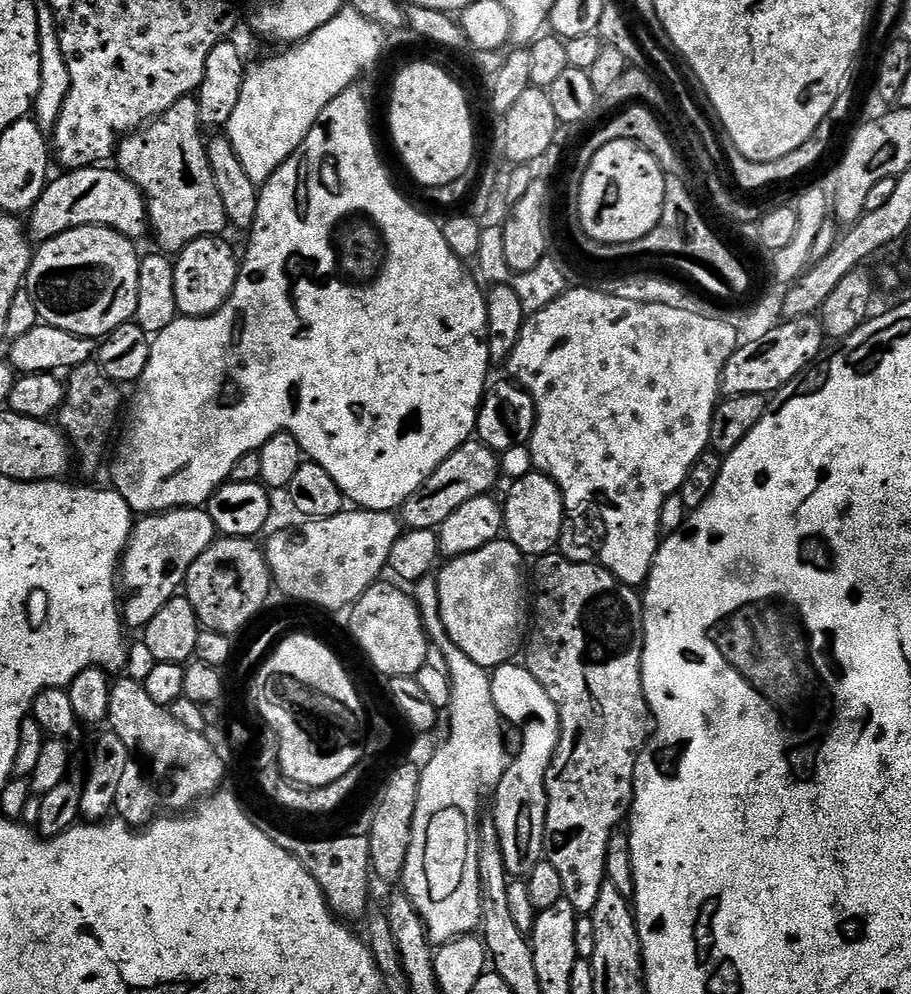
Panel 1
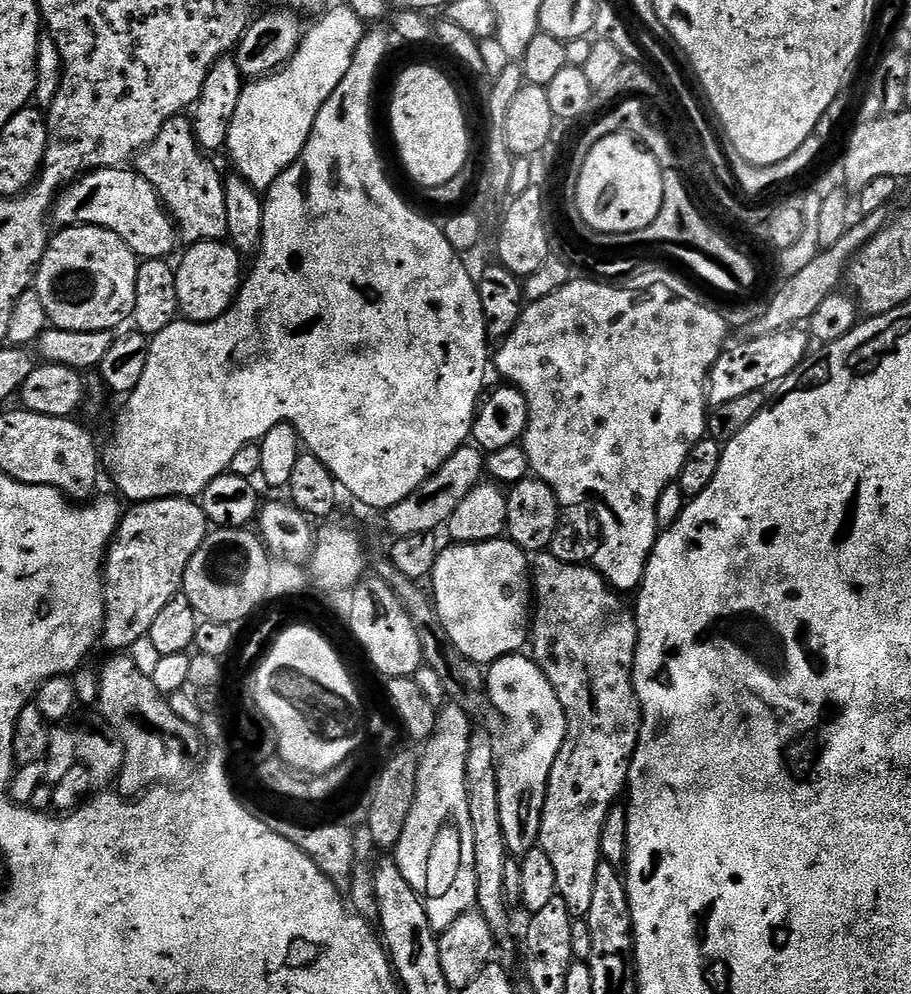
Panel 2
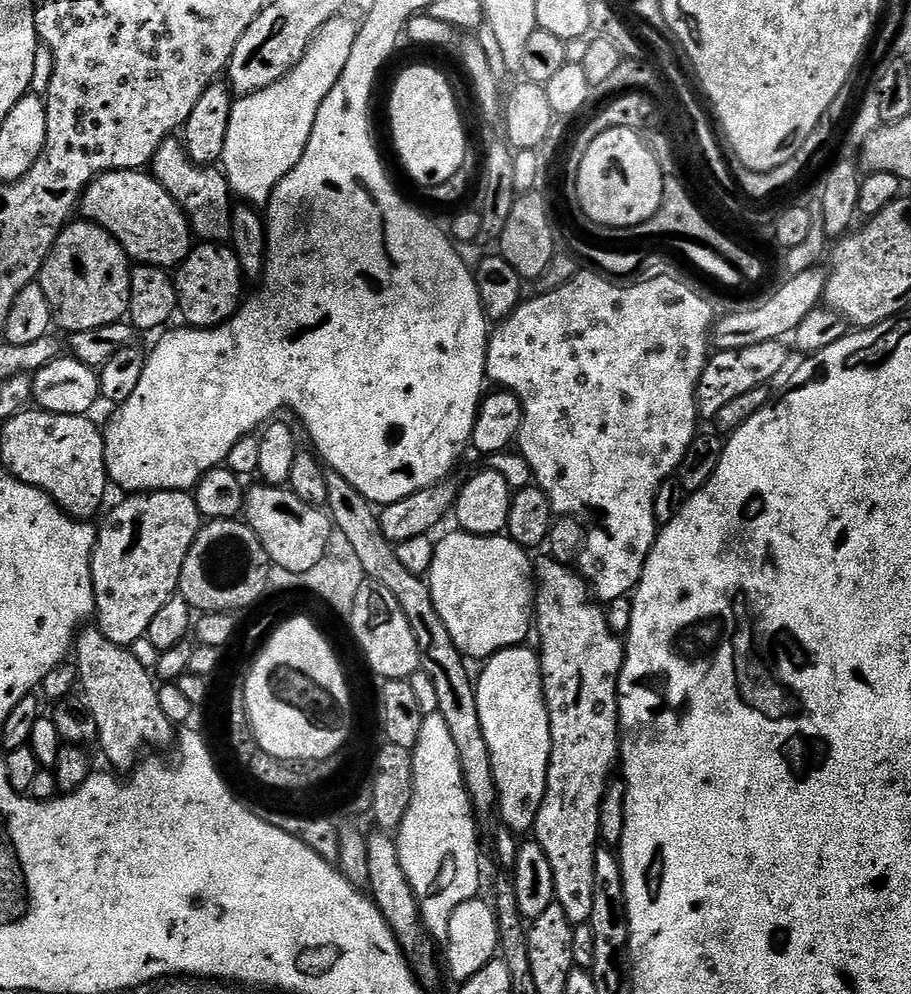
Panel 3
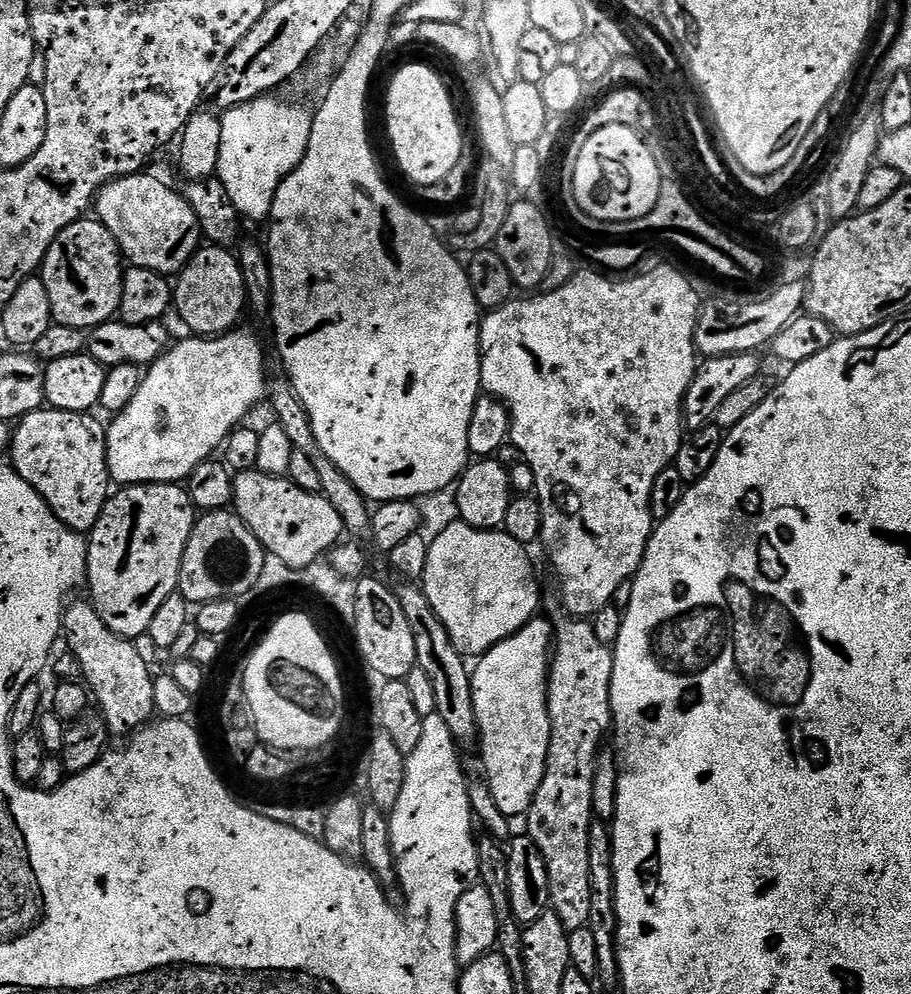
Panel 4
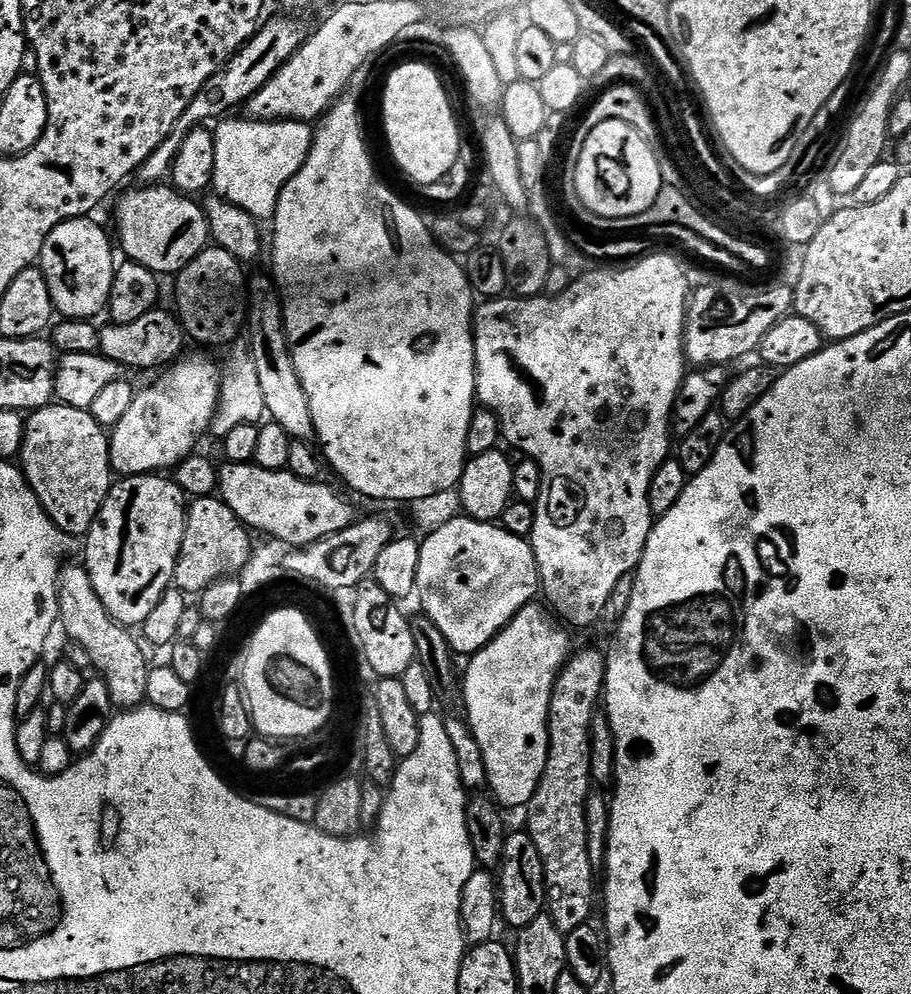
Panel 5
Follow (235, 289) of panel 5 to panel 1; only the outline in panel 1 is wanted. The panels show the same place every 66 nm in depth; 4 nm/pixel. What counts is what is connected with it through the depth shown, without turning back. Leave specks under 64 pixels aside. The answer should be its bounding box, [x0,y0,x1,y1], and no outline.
[174,236,238,318]

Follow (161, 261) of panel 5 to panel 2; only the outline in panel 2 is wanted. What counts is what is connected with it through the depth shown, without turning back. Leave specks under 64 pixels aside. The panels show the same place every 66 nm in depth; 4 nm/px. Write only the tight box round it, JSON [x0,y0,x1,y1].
[50,166,178,261]

